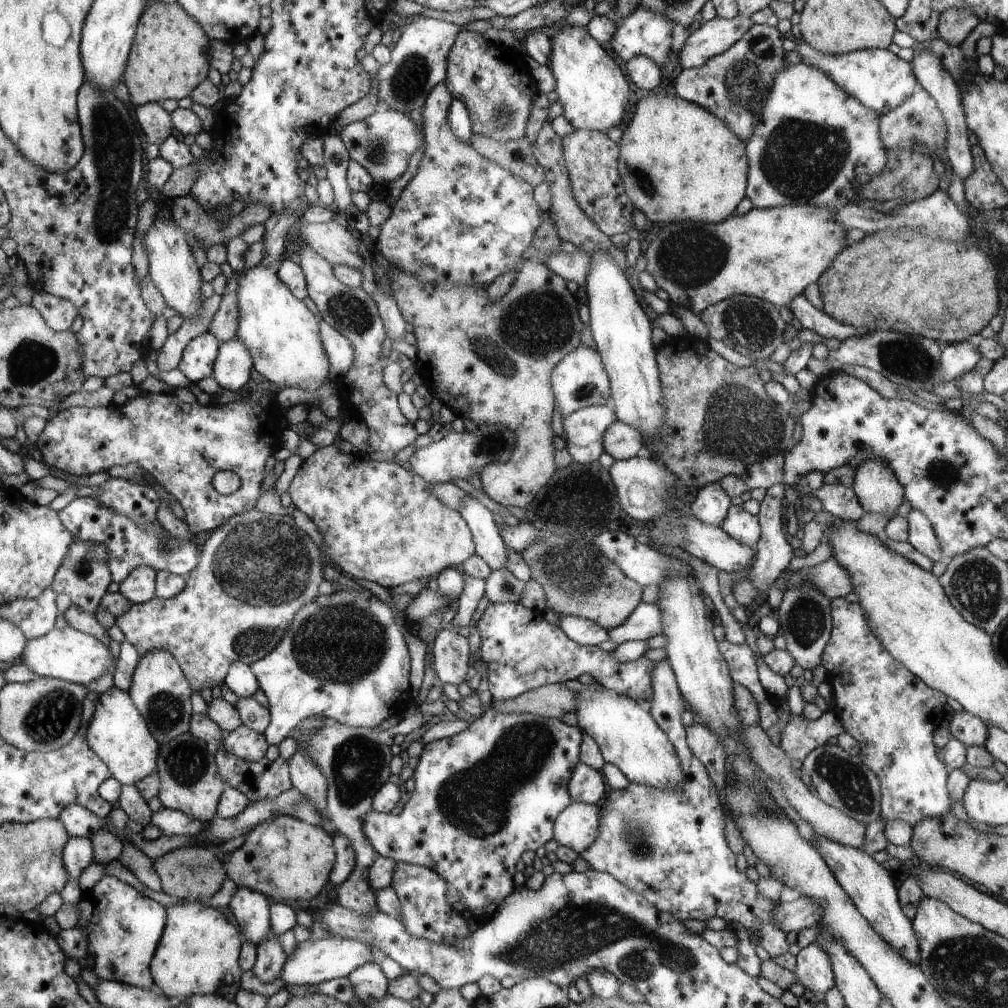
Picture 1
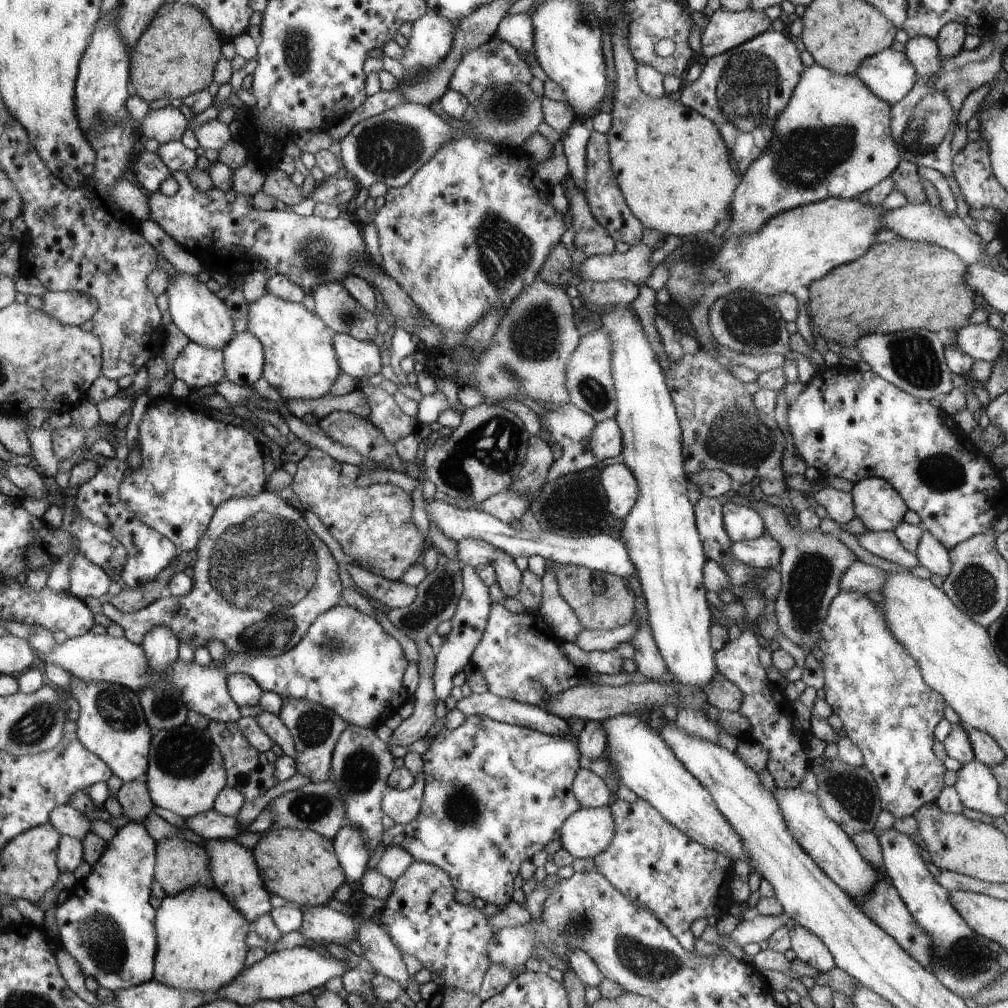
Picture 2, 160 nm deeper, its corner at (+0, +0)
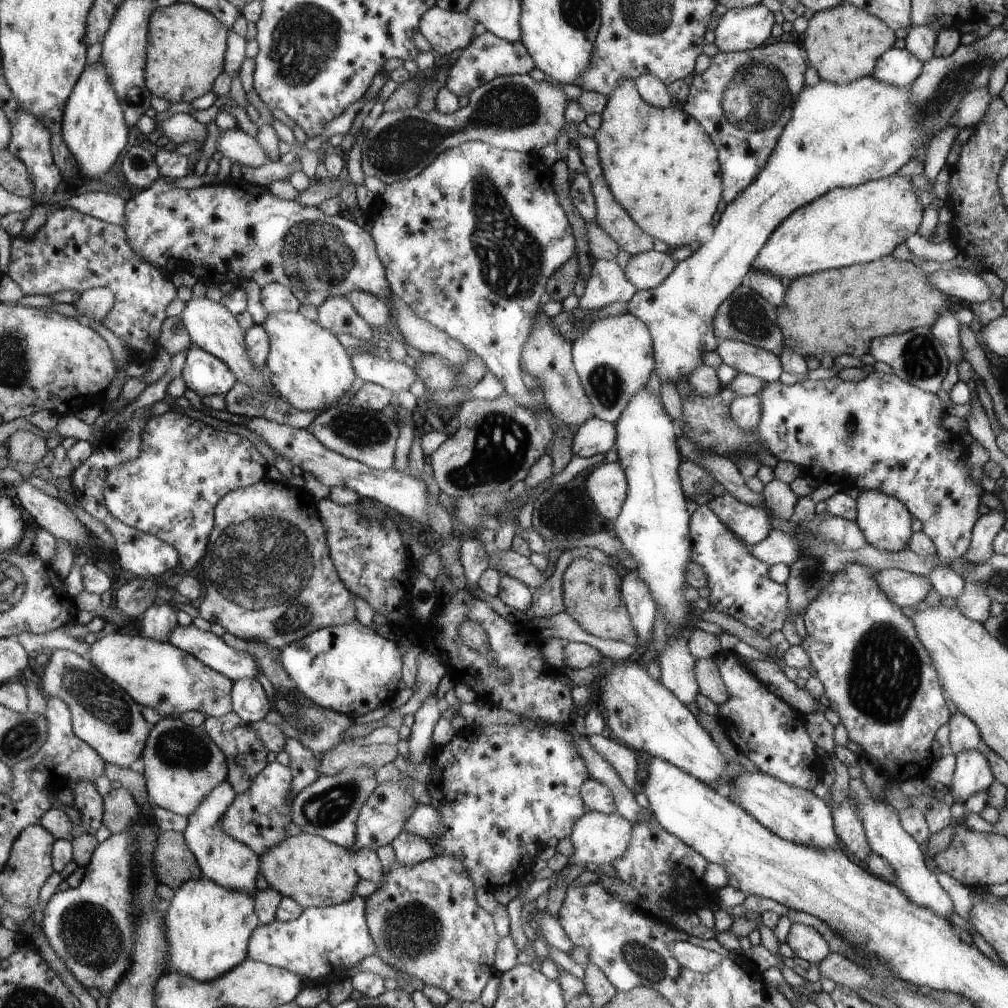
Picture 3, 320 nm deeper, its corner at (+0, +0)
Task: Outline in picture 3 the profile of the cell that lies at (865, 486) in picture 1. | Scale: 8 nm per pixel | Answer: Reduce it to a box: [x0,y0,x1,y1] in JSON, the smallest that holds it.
[856,490,913,553]

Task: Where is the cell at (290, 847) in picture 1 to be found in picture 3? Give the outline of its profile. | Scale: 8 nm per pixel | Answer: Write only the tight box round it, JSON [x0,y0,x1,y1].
[261,833,361,909]

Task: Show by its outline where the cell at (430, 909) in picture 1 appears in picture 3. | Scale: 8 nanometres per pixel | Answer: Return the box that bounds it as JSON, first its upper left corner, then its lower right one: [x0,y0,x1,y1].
[365,855,500,1002]

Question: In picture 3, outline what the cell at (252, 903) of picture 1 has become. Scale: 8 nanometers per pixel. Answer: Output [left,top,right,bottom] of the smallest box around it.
[185,780,261,896]

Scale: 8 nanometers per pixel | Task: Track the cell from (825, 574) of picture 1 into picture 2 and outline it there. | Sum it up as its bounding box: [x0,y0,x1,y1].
[840,561,887,592]

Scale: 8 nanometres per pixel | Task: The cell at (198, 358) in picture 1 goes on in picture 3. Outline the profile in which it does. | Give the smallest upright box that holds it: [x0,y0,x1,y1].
[181,346,237,397]

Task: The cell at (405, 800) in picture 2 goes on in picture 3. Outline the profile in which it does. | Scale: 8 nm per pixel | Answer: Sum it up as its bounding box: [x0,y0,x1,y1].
[403,803,443,839]

